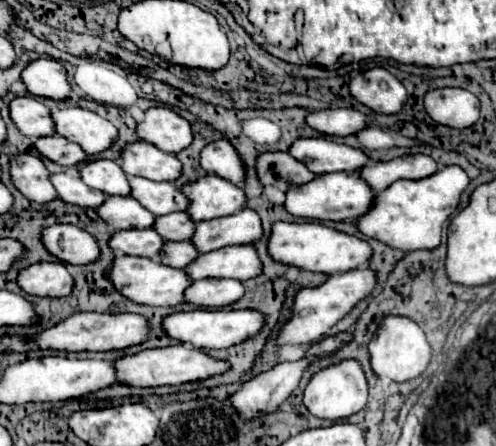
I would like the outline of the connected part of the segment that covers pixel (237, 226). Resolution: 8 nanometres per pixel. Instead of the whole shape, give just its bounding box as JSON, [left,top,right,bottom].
[192,209,262,251]

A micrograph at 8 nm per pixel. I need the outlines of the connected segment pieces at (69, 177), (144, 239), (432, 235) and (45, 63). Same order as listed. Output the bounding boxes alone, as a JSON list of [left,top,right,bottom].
[[52,169,108,209],[110,229,166,259],[358,165,470,251],[22,59,72,101]]

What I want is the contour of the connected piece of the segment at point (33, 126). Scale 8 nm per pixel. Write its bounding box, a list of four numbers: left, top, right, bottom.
[10,97,56,137]

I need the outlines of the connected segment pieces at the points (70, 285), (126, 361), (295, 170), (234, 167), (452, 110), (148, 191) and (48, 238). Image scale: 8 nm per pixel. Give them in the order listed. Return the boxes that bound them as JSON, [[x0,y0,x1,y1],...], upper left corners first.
[[18,263,74,297],[114,343,232,387],[258,153,318,191],[200,139,246,185],[424,87,480,129],[130,177,190,217],[42,225,100,265]]

